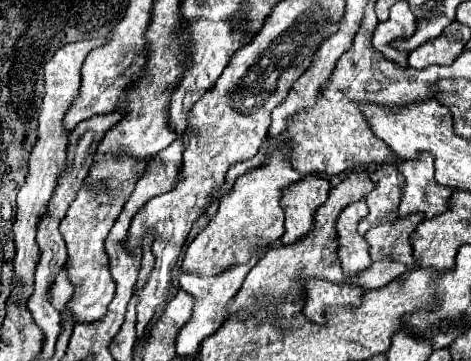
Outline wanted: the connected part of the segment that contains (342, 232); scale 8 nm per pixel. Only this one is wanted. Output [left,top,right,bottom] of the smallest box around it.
[338,201,370,277]

